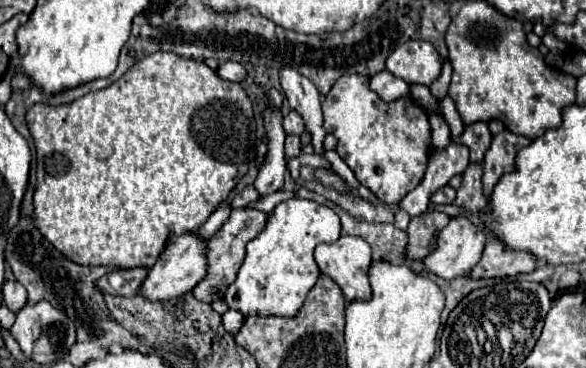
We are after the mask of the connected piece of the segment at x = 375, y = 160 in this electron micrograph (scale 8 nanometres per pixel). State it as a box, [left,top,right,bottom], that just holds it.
[322,74,432,206]

